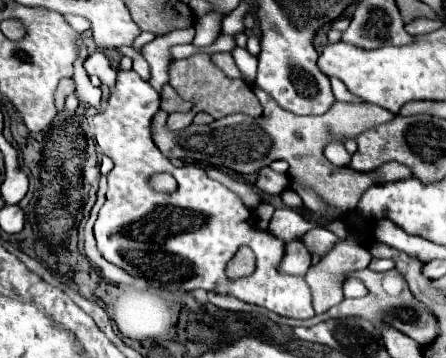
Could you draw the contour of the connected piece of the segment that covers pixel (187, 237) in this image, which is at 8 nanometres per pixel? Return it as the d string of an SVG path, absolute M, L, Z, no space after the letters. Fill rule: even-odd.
M128 70L118 72L116 88L108 98L106 110L94 118L96 144L102 154L114 162L108 174L106 202L94 224L98 252L130 276L146 278L154 288L168 292L192 292L202 288L268 308L286 318L312 318L312 296L304 278L280 274L276 270L284 254L284 242L254 228L252 212L240 198L220 182L210 180L202 168L176 168L154 146L150 138L150 120L158 108L158 92L134 70ZM156 172L168 172L176 178L176 194L158 194L148 186L148 178ZM238 246L250 246L254 250L256 270L246 278L228 280L224 268Z

